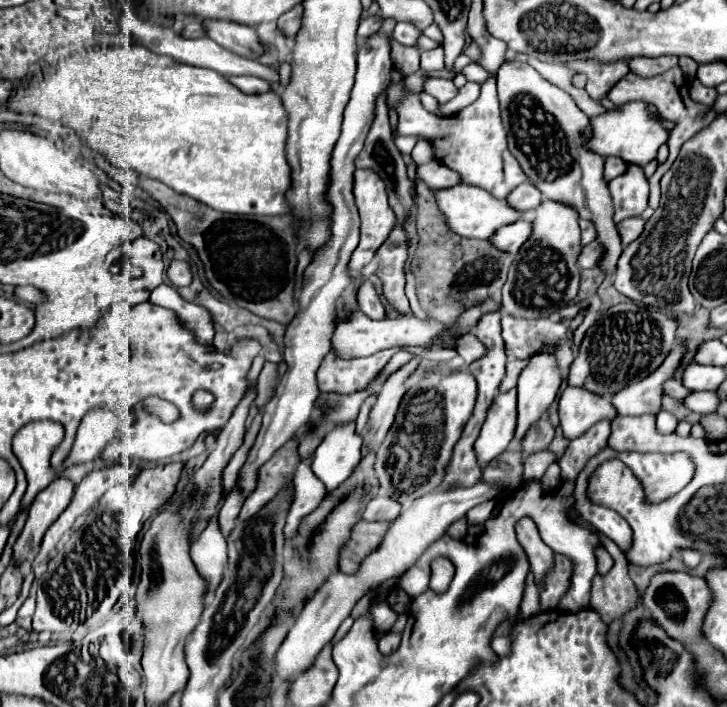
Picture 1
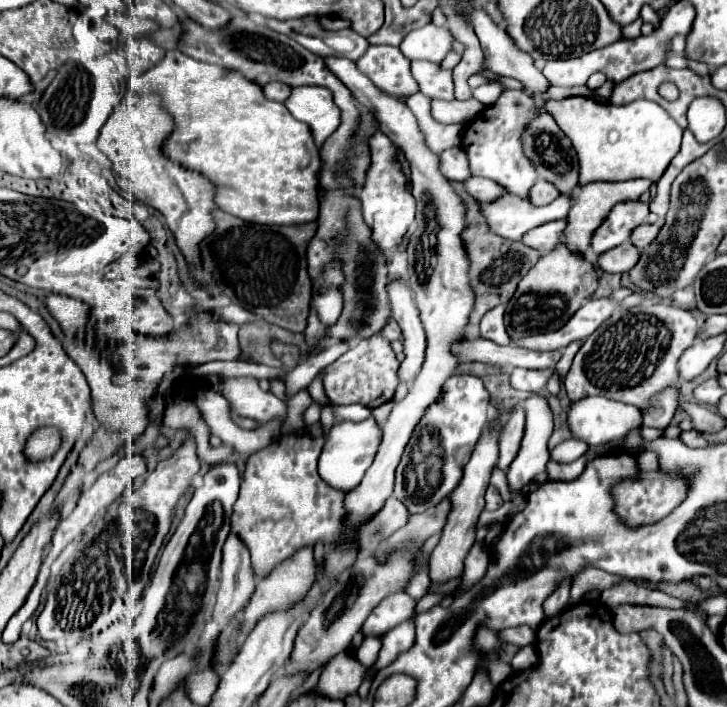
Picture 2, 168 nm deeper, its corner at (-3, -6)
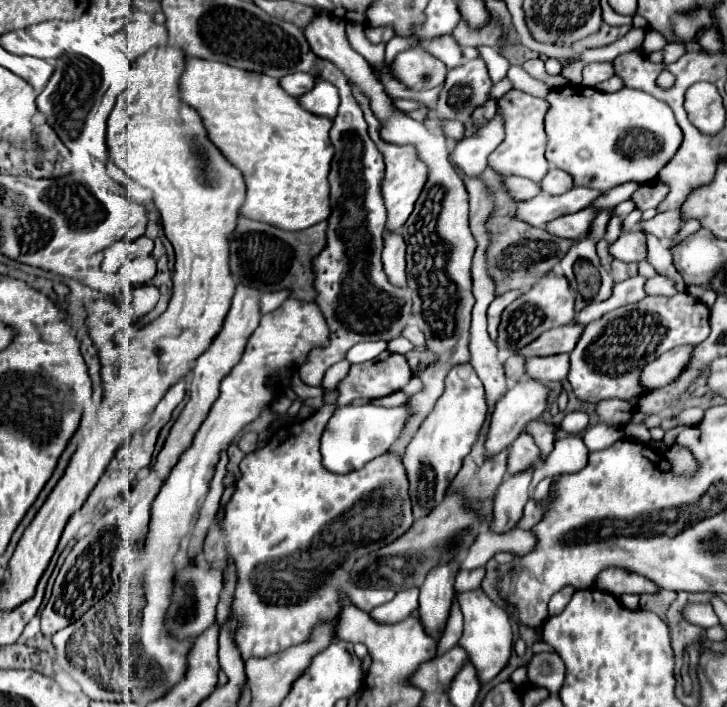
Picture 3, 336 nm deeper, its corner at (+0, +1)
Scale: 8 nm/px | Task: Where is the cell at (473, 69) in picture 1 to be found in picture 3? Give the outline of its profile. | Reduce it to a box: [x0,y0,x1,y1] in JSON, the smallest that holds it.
[544,84,682,192]

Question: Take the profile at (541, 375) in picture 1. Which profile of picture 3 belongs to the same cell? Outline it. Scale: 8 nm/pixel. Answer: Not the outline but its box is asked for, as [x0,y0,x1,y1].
[490,468,534,532]

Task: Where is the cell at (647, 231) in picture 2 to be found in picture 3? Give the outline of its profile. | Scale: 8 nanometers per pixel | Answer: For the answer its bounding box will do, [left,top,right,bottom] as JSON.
[638,210,682,238]

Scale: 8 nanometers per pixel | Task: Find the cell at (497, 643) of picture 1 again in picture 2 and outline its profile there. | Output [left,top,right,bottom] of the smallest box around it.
[511,645,539,671]

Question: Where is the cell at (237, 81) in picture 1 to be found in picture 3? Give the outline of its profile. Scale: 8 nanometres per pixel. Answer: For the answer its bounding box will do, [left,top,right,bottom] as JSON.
[278,72,314,98]

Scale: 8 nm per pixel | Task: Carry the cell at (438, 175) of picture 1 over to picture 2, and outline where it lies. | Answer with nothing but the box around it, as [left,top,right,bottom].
[463,177,507,203]

